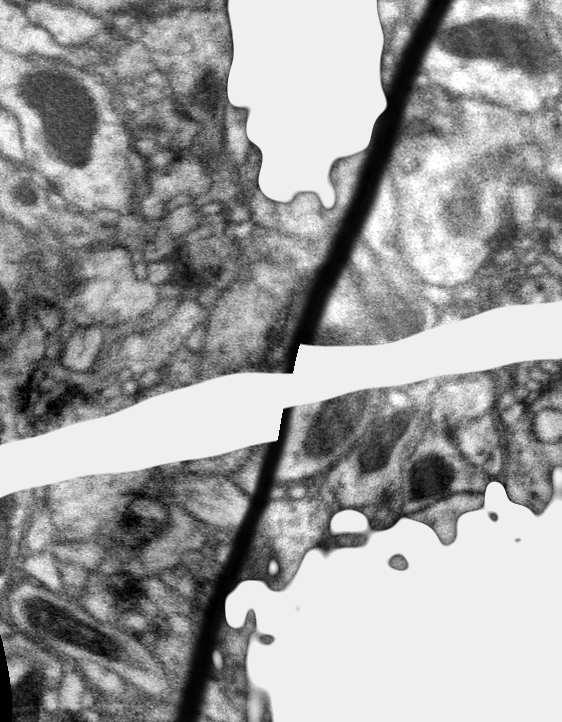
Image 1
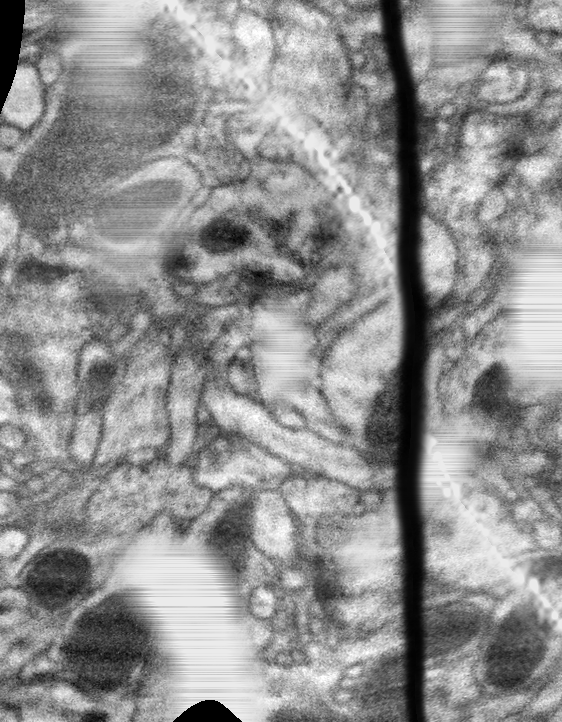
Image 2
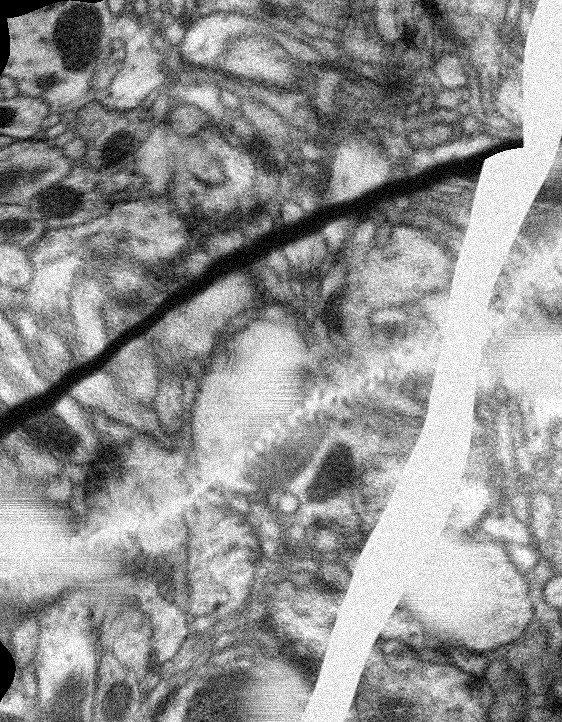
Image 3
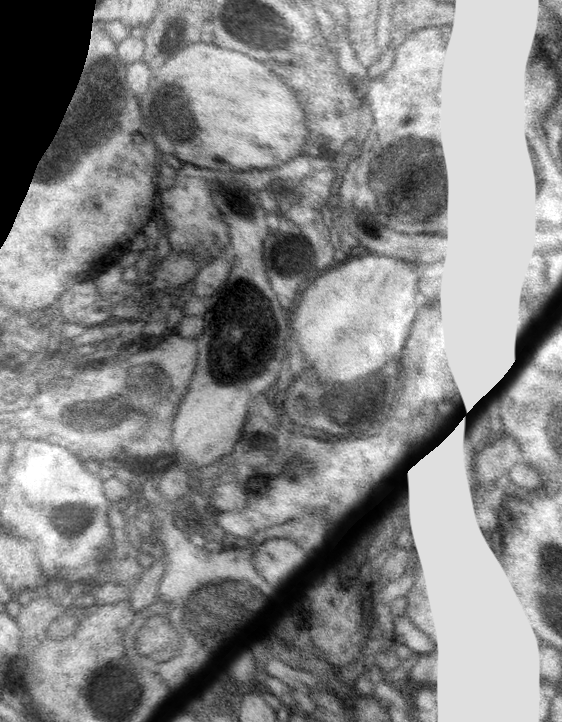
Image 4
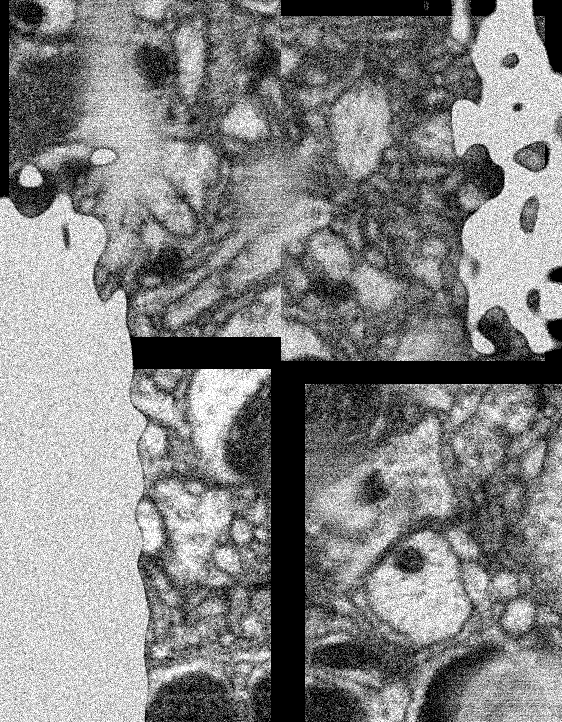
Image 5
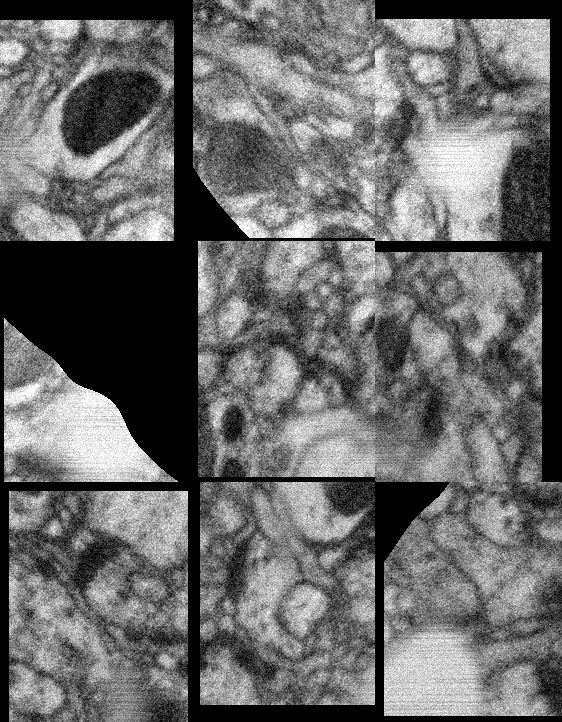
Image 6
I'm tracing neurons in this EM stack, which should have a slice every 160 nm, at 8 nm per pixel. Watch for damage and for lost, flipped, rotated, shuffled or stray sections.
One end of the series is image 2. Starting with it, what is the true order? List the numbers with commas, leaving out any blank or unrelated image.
2, 5, 3, 6, 1, 4

